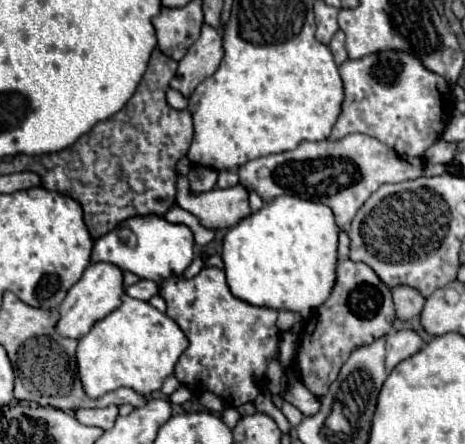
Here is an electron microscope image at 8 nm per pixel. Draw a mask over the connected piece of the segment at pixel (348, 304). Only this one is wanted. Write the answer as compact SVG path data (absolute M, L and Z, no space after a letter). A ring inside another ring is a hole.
M342 260L336 266L336 282L328 296L328 300L316 308L316 312L308 318L302 334L300 348L296 352L296 368L302 378L302 384L318 398L322 398L338 370L346 362L352 350L366 346L388 334L392 330L392 322L396 318L390 288L378 278L378 274L360 262Z

